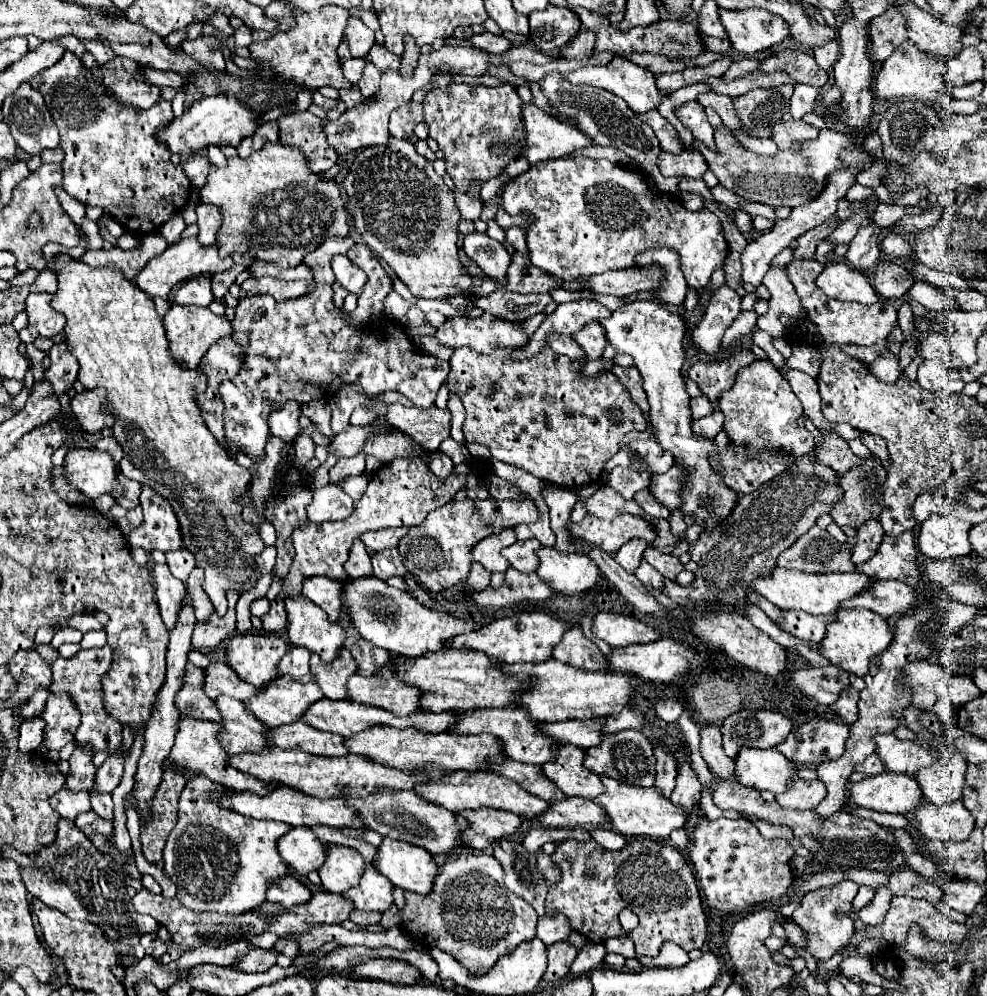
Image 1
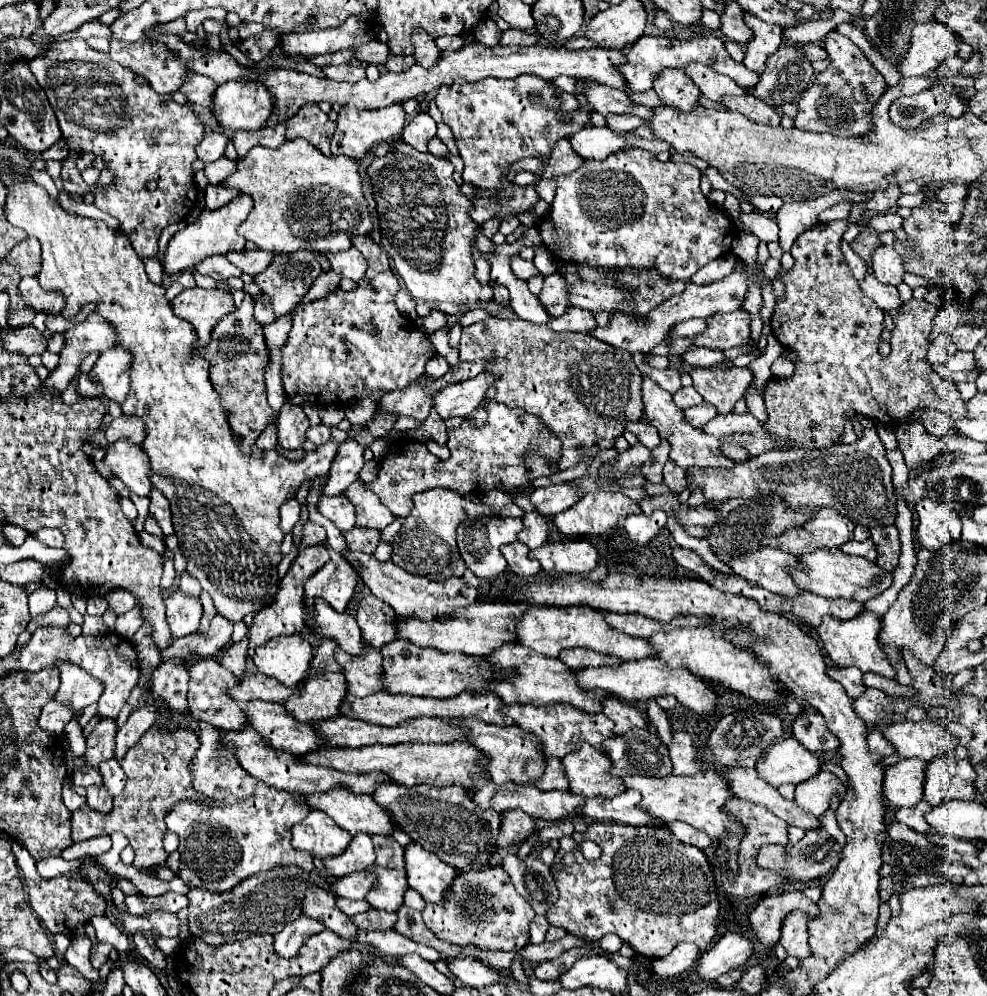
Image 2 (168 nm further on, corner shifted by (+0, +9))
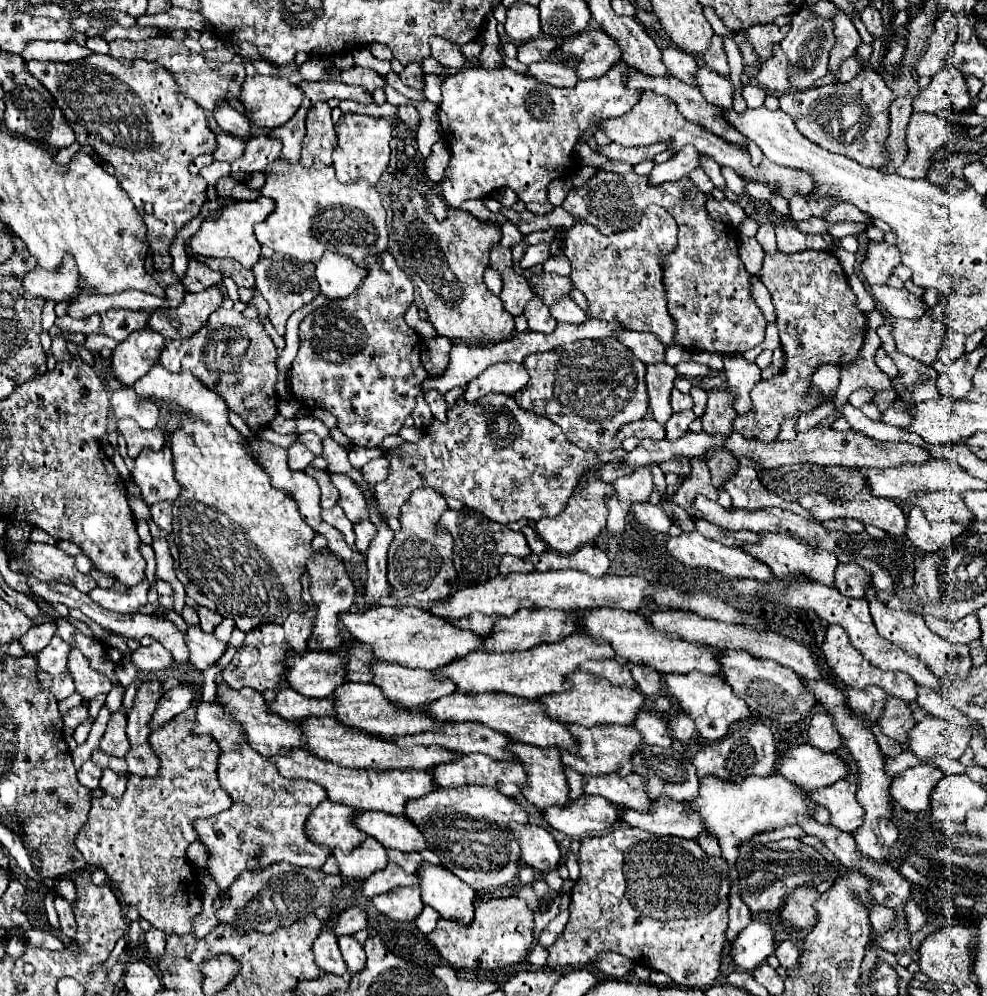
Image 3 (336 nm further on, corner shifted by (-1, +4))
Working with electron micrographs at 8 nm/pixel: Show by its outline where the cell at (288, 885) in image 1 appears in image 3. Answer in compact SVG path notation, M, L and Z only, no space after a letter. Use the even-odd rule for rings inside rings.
M343 935L343 937L339 937L339 949L341 949L341 955L343 955L343 959L345 959L351 975L353 975L355 971L361 971L361 969L363 969L365 951L363 951L363 945L361 945L353 935Z

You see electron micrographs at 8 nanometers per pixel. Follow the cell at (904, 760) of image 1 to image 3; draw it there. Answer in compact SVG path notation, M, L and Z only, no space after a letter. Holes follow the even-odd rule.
M925 717L907 733L907 749L921 761L929 761L941 755L959 759L969 747L969 741L971 729L957 727L939 717Z

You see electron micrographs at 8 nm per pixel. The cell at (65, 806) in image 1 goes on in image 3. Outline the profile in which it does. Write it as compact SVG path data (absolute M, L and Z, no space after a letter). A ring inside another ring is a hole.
M93 761L83 763L83 767L77 771L77 779L81 785L89 787L89 789L97 789L99 787L99 779L101 779L101 769L95 767Z

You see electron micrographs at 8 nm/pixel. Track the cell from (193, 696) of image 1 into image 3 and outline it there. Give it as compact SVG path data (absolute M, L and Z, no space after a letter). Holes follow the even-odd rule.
M219 683L217 685L217 695L215 695L215 703L221 705L231 717L235 717L235 721L243 727L243 737L247 739L249 747L255 747L257 753L261 753L263 757L271 757L277 755L279 749L291 749L291 747L301 747L301 731L299 725L295 725L293 721L285 721L277 715L267 713L267 705L265 699L261 697L259 691L249 689L249 687L241 687L241 689L233 689L227 683Z

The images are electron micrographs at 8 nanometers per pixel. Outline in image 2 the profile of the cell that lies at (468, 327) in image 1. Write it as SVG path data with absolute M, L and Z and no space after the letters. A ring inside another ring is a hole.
M432 310L428 316L418 318L416 322L418 322L418 328L422 328L426 334L432 334L432 332L444 328L448 320L446 320L446 314L444 314L444 312L440 312L440 310Z

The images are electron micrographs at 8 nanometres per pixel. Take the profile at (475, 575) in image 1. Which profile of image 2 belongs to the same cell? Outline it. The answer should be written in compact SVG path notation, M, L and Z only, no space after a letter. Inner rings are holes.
M346 550L344 556L358 570L360 578L372 590L372 594L376 594L378 598L388 602L398 616L404 616L404 618L414 616L414 618L422 618L422 620L448 618L458 608L478 604L476 588L466 586L462 582L462 578L450 578L450 580L444 580L444 582L434 582L434 580L428 580L424 576L412 576L406 570L394 566L394 562L380 562L374 554L358 554L358 552ZM448 592L452 596L448 596Z

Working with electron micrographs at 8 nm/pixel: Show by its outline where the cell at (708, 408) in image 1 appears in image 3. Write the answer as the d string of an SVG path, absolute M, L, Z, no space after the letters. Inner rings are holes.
M673 389L673 391L671 391L671 407L673 407L675 413L677 413L677 411L691 409L691 407L693 407L693 399L691 399L691 395L683 395L683 393L679 393L677 389Z

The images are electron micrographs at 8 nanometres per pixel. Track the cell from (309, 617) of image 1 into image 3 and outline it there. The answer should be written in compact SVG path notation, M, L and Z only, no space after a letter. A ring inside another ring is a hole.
M371 607L355 613L341 613L339 621L363 645L369 645L375 659L401 663L413 669L439 669L455 657L463 657L475 649L483 649L483 637L471 631L459 631L441 617L417 607Z

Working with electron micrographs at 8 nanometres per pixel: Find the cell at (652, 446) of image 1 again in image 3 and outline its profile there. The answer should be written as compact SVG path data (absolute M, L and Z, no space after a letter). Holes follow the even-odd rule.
M641 419L635 423L629 423L619 431L621 437L637 437L637 439L663 439L665 437L665 427L659 425L655 419Z

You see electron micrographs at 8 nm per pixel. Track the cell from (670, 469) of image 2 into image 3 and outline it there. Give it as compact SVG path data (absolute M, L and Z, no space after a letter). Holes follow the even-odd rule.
M671 459L671 463L663 463L663 473L677 473L681 477L687 477L691 473L691 463L687 459Z

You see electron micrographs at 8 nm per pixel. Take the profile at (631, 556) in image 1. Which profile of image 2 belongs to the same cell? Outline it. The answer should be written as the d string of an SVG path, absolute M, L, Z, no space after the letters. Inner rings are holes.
M656 510L650 516L646 516L642 512L632 514L630 518L624 520L624 530L634 544L648 544L666 526L666 518L668 518L668 514L662 510L660 512Z

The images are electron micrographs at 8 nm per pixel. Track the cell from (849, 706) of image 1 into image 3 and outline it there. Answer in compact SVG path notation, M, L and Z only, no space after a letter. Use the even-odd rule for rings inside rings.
M887 695L885 705L883 705L883 713L881 713L881 717L877 719L875 725L879 725L883 735L887 735L887 737L891 737L899 743L905 743L907 731L915 723L913 723L913 717L911 717L911 709L901 699Z

